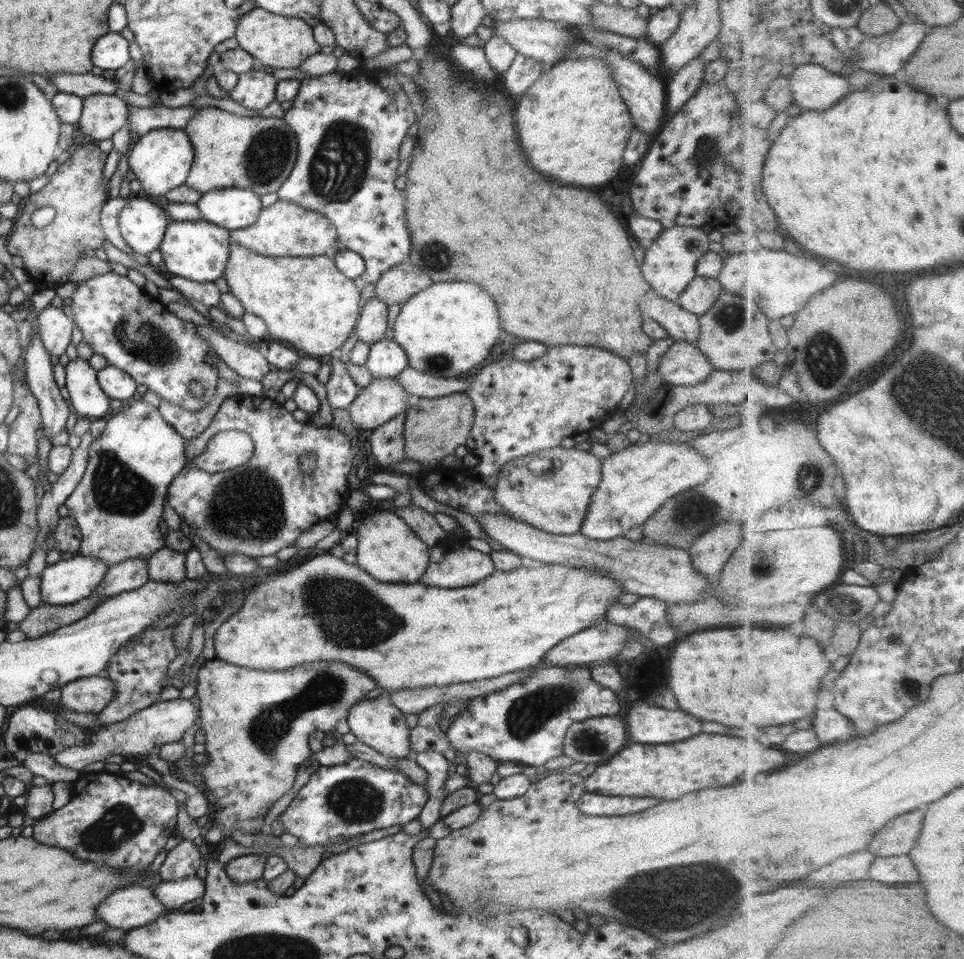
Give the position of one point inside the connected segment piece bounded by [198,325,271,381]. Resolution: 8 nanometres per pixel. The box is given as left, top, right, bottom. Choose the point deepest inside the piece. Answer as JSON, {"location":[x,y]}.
{"location":[246,360]}

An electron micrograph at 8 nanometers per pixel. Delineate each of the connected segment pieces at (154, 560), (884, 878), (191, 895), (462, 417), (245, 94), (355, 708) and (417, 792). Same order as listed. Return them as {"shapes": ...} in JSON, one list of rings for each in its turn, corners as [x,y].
{"shapes":[[[[165,546],[148,558],[148,574],[152,581],[180,583],[187,578],[185,560],[184,553]]],[[[910,855],[878,857],[872,866],[872,878],[888,884],[900,882],[920,882],[920,870]]],[[[198,875],[181,881],[162,881],[152,886],[152,892],[168,911],[178,910],[186,902],[192,902],[204,895],[206,885]]],[[[464,393],[452,394],[440,398],[417,398],[406,410],[404,420],[404,452],[410,460],[416,460],[422,464],[422,471],[434,471],[440,467],[440,462],[445,456],[455,454],[456,448],[465,444],[470,436],[475,419],[474,402]]],[[[252,69],[239,75],[237,85],[229,92],[229,98],[244,108],[262,110],[274,102],[278,81],[269,69]]],[[[382,689],[382,693],[376,699],[364,698],[350,708],[348,712],[348,725],[350,733],[356,735],[358,741],[367,744],[392,758],[408,758],[414,756],[410,749],[410,728],[405,722],[405,714],[391,703],[390,692]]],[[[352,757],[344,764],[319,765],[277,819],[282,824],[284,833],[299,838],[299,843],[303,846],[335,844],[340,839],[366,834],[380,828],[390,828],[396,824],[404,826],[418,818],[428,798],[430,795],[424,786],[412,782],[404,773],[396,769],[384,769]]]]}

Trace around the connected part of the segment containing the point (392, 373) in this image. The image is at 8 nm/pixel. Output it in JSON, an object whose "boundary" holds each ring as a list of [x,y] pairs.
{"boundary":[[[392,339],[372,343],[365,364],[373,378],[395,378],[409,367],[405,350]]]}

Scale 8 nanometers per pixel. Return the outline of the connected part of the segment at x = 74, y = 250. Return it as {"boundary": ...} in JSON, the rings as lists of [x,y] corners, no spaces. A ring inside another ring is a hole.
{"boundary":[[[97,142],[86,145],[78,143],[77,150],[60,164],[57,172],[50,177],[50,182],[42,190],[30,193],[23,200],[8,234],[6,248],[11,255],[22,258],[22,268],[37,282],[37,286],[45,284],[56,289],[68,282],[67,276],[81,256],[84,256],[85,248],[103,248],[106,233],[100,226],[100,215],[104,203],[110,198],[103,176],[106,157]],[[44,206],[52,206],[56,215],[49,225],[38,228],[32,225],[30,216]]]}

